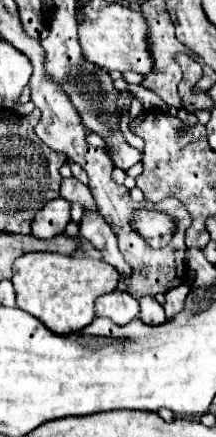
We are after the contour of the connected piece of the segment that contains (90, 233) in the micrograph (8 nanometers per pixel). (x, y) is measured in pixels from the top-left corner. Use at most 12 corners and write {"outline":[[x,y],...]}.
{"outline":[[85,211],[81,237],[121,277],[131,267],[117,249],[117,237],[103,215]]}

